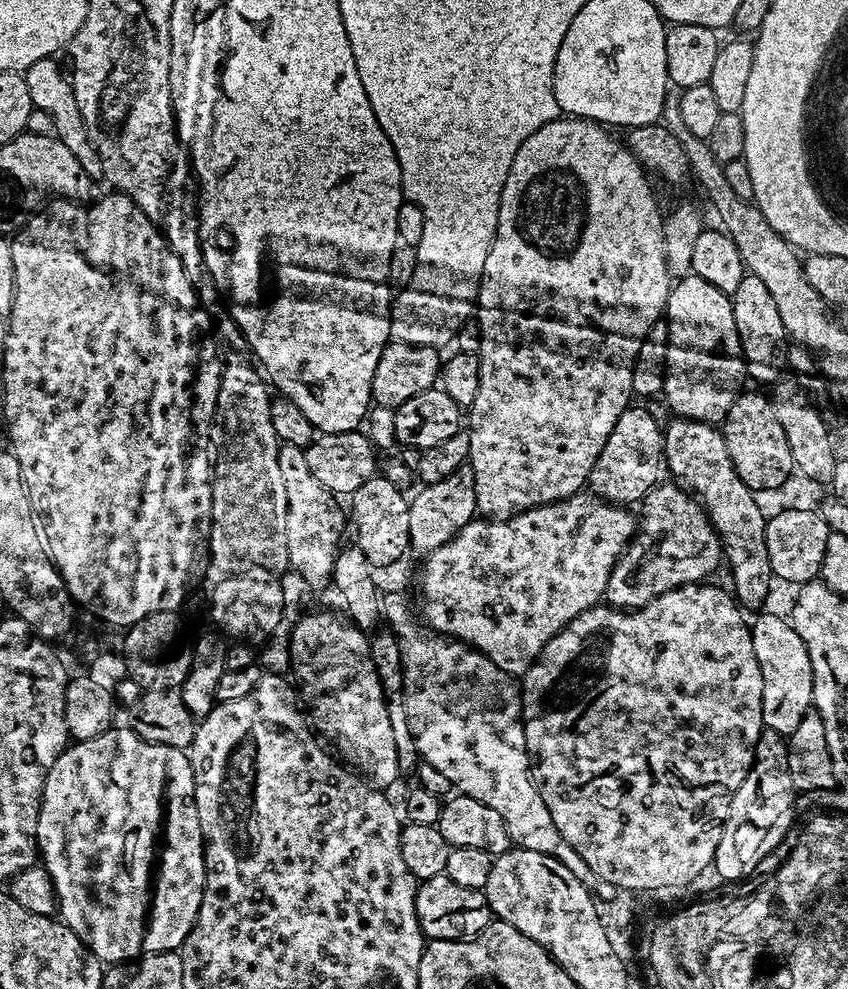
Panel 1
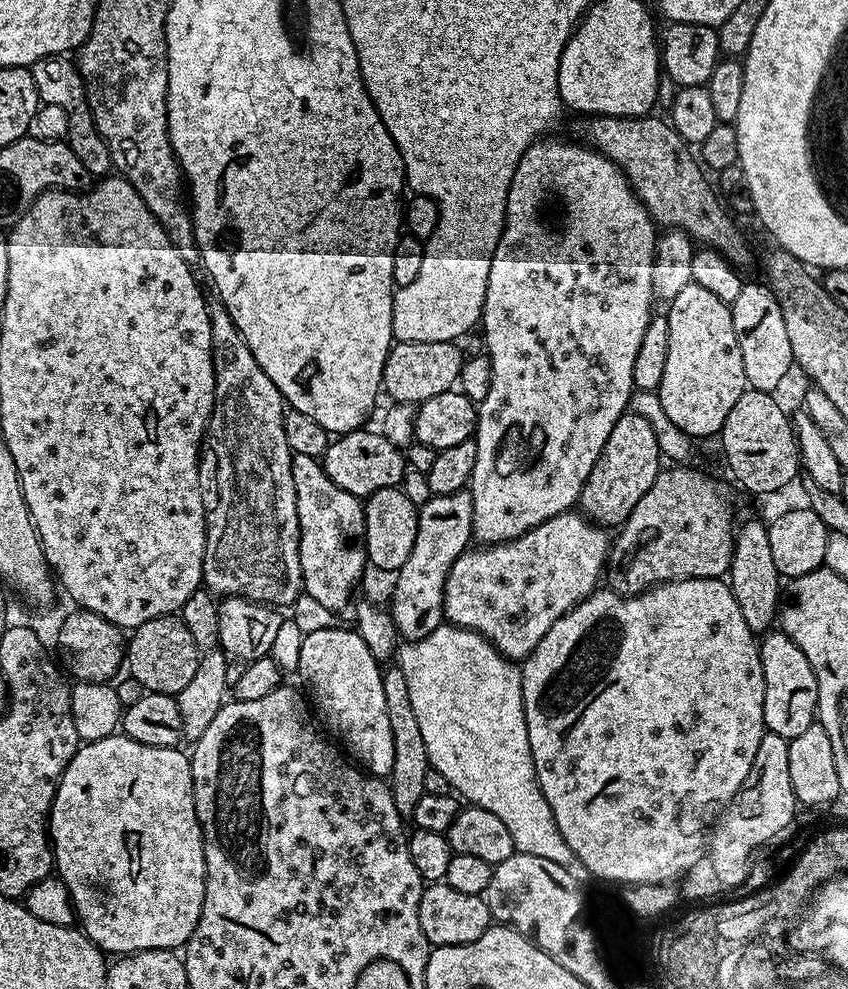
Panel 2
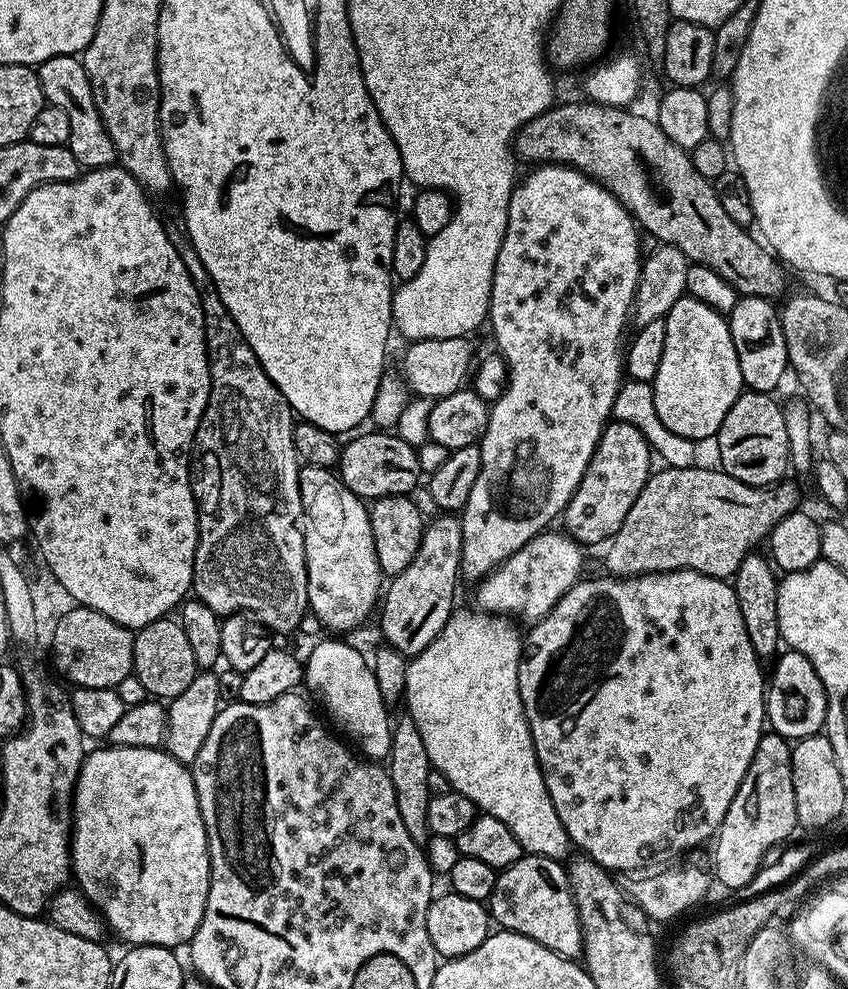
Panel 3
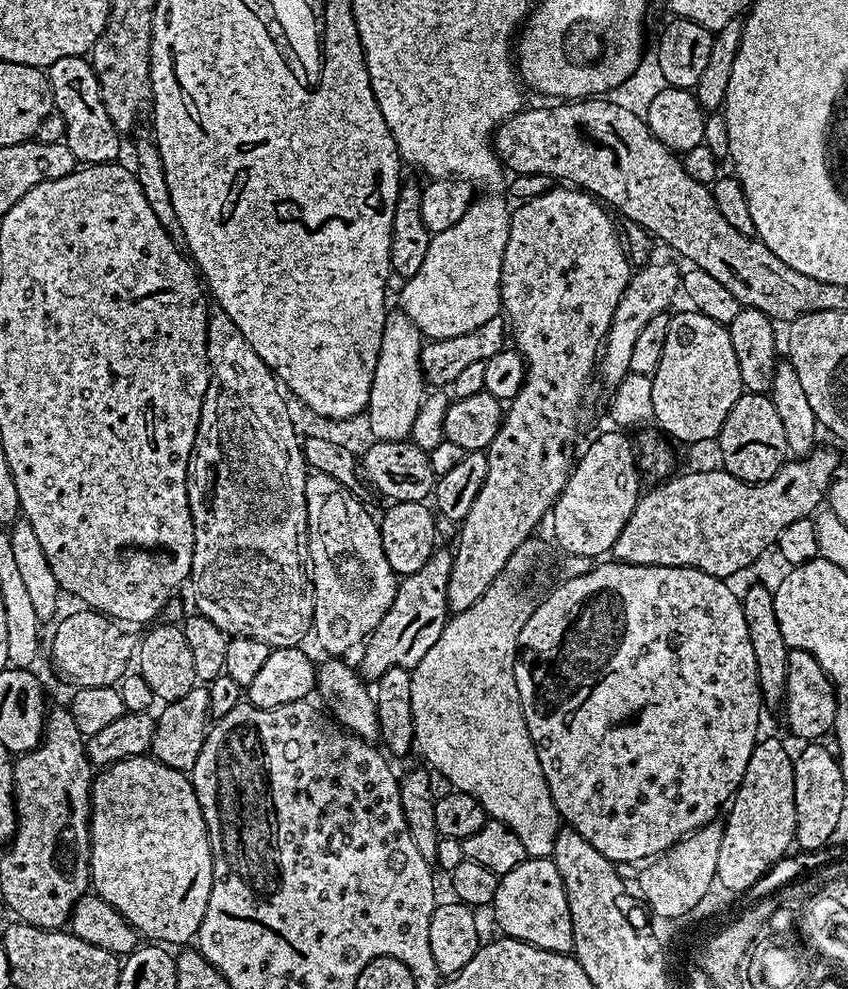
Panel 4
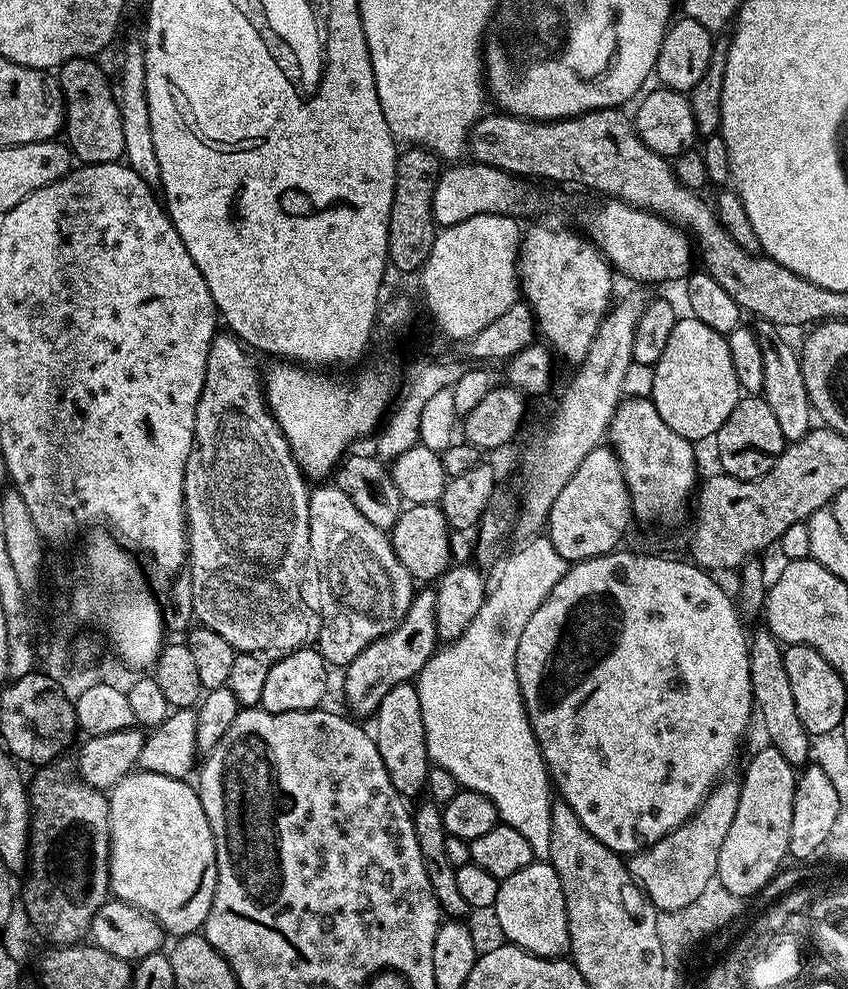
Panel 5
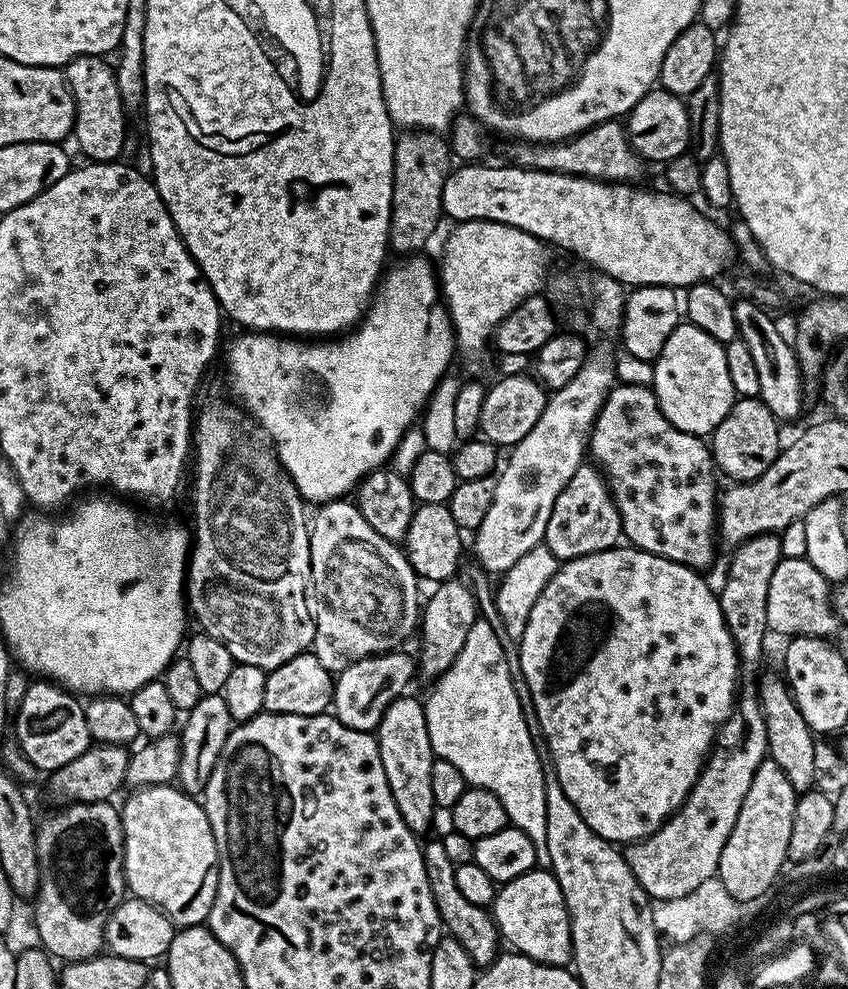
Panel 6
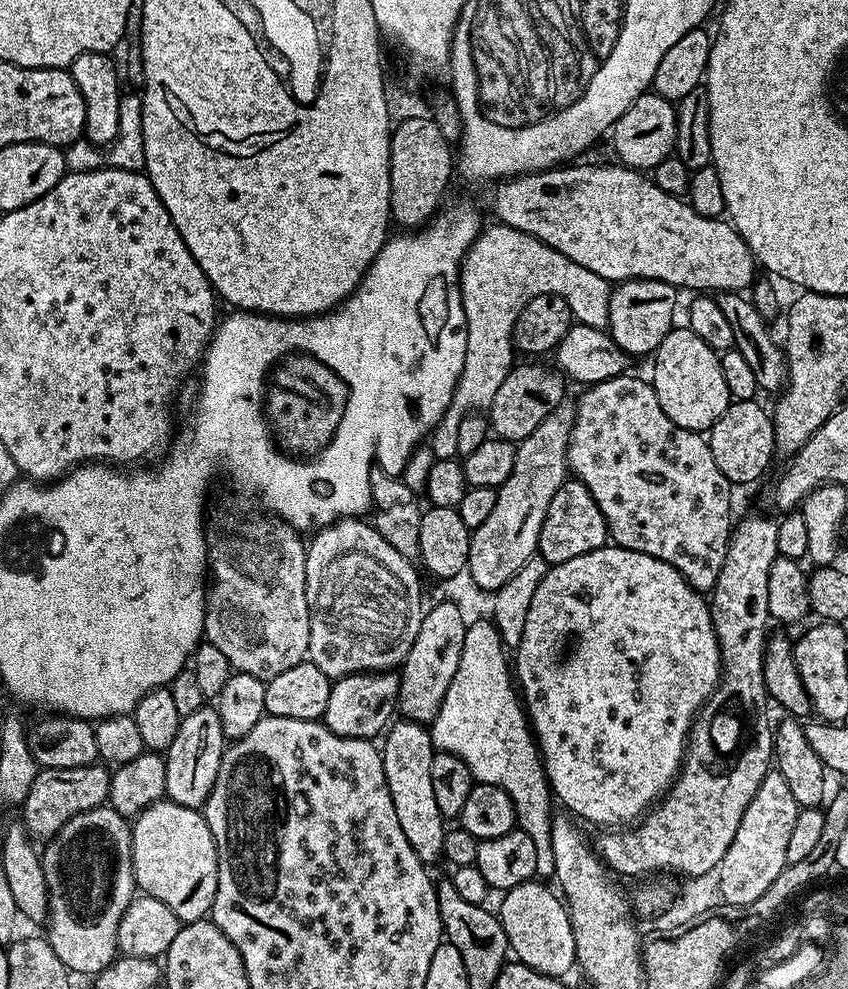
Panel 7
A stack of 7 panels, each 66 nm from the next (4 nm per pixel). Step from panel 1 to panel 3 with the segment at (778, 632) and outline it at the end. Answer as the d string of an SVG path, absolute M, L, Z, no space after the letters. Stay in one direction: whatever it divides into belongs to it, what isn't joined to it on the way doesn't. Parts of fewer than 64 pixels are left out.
M791 650L781 651L772 666L766 684L766 720L771 731L789 742L817 735L824 727L828 699L814 666L802 653Z

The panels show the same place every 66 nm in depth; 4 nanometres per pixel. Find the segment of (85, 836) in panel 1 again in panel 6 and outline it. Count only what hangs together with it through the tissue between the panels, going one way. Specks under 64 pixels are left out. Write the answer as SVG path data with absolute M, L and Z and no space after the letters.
M159 784L153 788L141 788L131 793L125 804L122 804L120 821L124 827L124 883L127 891L137 900L144 900L147 904L153 904L155 908L162 909L172 920L172 923L180 928L194 928L203 925L207 921L210 910L214 906L214 894L218 890L218 846L214 842L212 827L208 821L208 815L204 812L204 805L195 795L189 795L179 787L172 784Z

